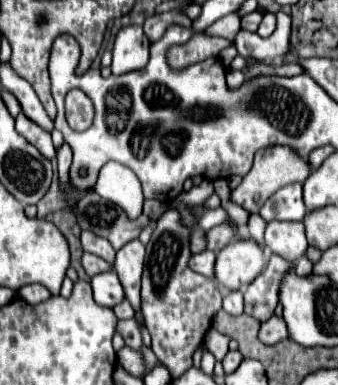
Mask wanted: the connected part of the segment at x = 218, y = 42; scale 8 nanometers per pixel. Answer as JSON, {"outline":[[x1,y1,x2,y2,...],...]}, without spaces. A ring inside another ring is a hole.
{"outline":[[214,35,192,37,190,39,190,63,198,63,206,57,218,57,220,51,230,45,234,45,234,43,224,37,214,37]]}

